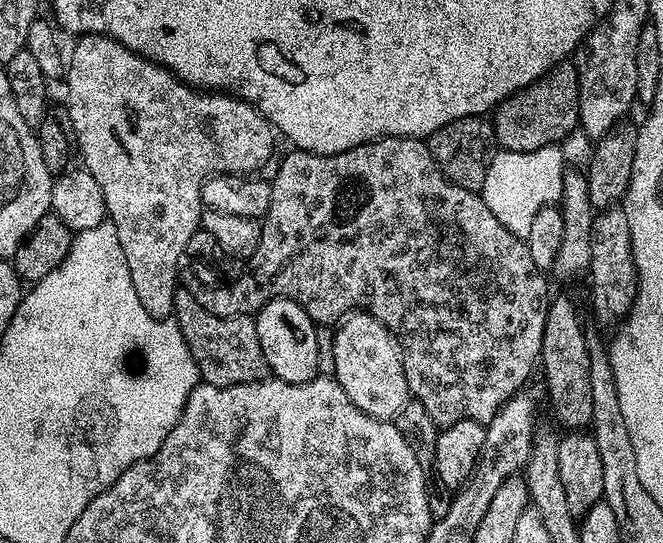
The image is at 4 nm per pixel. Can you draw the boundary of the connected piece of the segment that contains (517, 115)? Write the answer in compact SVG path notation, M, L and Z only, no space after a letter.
M565 62L556 64L549 72L542 74L530 86L526 86L521 92L515 92L508 97L506 109L508 108L508 144L507 151L529 152L545 148L551 144L559 145L572 131L577 131L580 123L580 87L578 86L578 70L575 63Z

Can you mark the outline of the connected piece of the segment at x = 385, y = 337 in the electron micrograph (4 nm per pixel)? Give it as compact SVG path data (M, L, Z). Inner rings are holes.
M357 310L346 316L335 329L333 350L334 378L346 391L347 397L367 416L393 421L410 397L403 352L391 329L369 312Z

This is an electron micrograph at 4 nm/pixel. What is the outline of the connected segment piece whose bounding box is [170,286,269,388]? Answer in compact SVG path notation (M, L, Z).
M184 286L177 287L176 296L170 302L176 307L174 319L186 338L186 346L200 371L201 381L219 388L234 386L238 383L249 384L263 380L269 375L268 363L258 343L256 322L250 316L232 316L223 320L220 316L210 314L202 302L198 302L195 291L187 292Z

